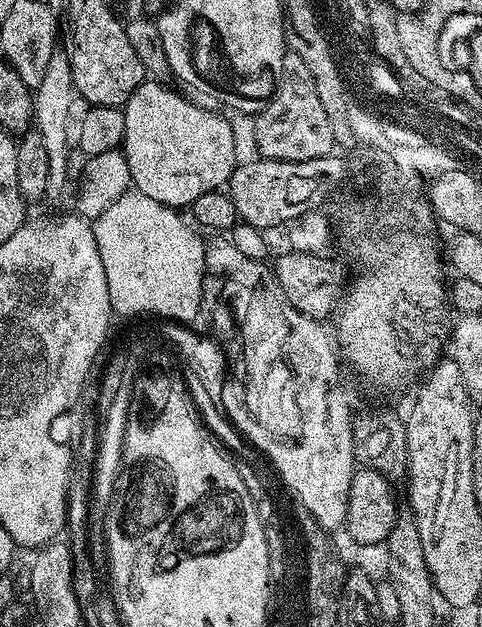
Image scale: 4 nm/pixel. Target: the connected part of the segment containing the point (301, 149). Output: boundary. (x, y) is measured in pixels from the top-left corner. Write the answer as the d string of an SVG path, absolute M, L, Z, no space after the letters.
M291 50L283 60L282 75L275 85L274 95L254 116L253 121L253 141L264 160L305 162L330 156L334 152L336 140L332 124L318 98L313 75L305 66L305 61Z

